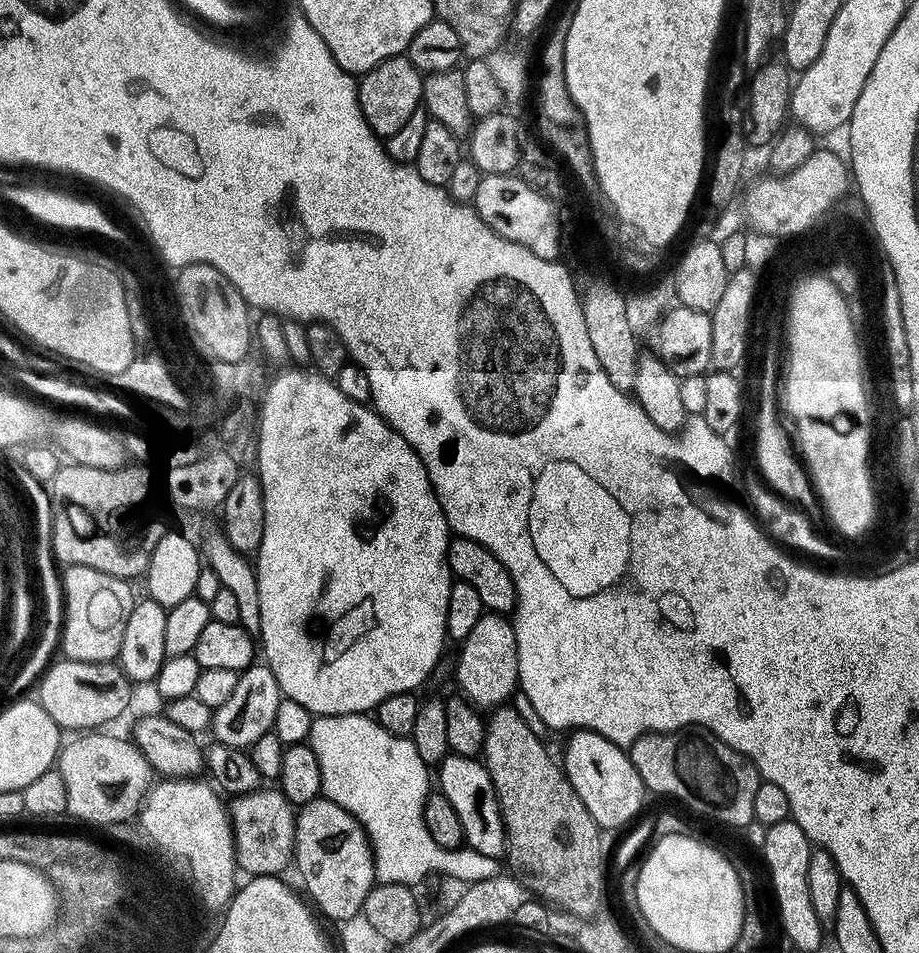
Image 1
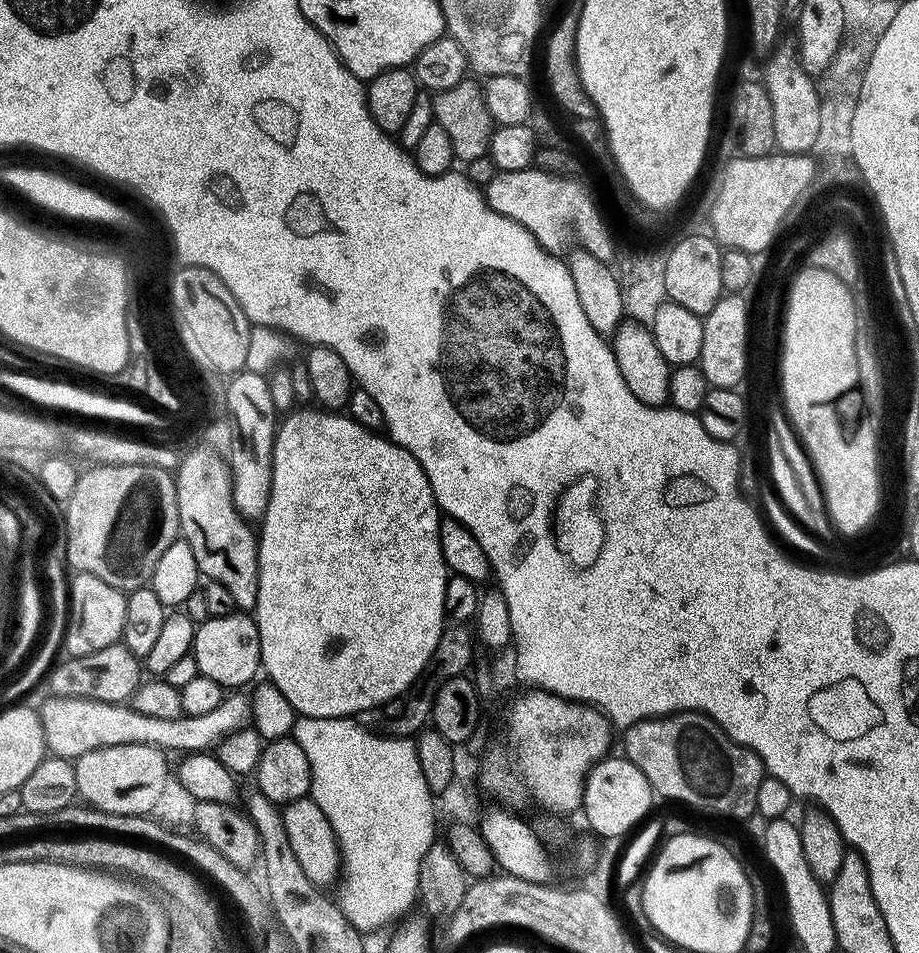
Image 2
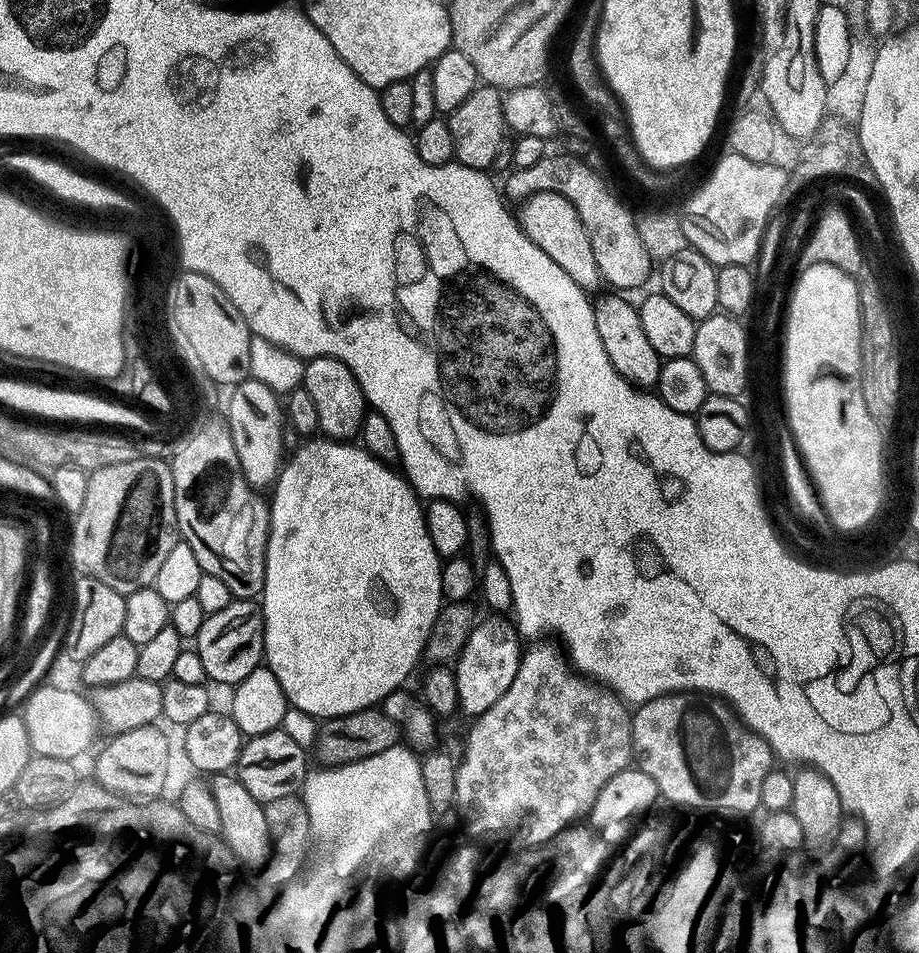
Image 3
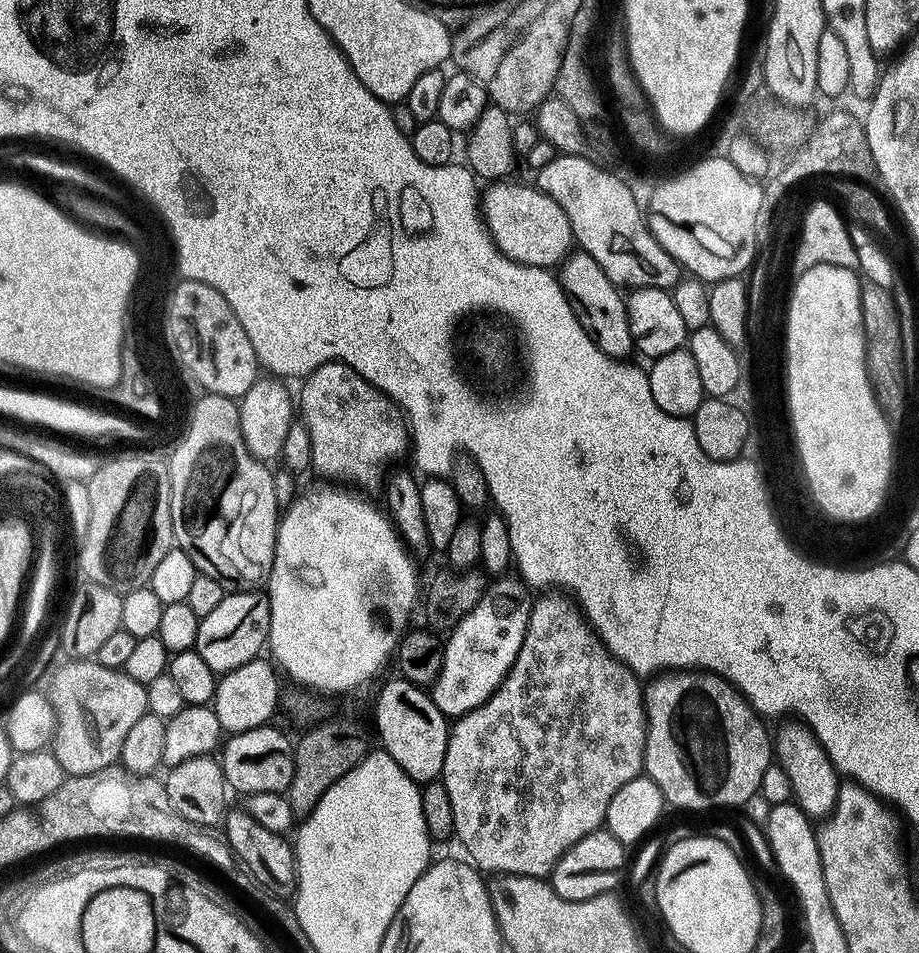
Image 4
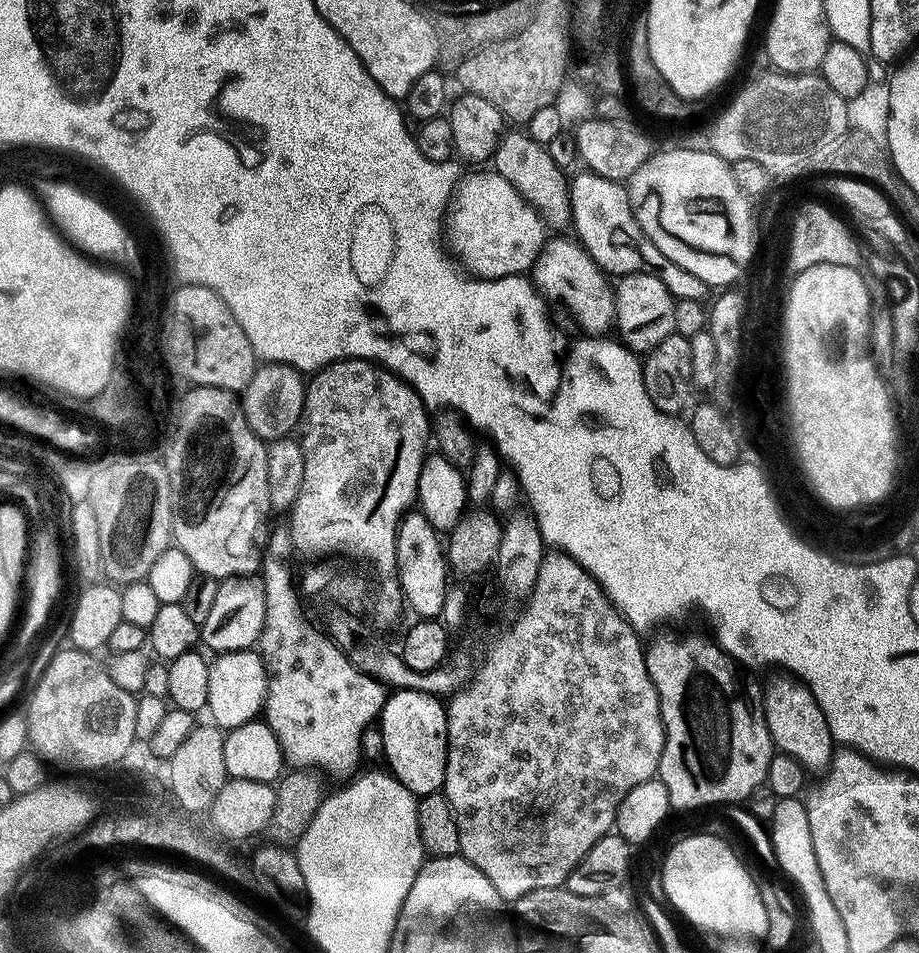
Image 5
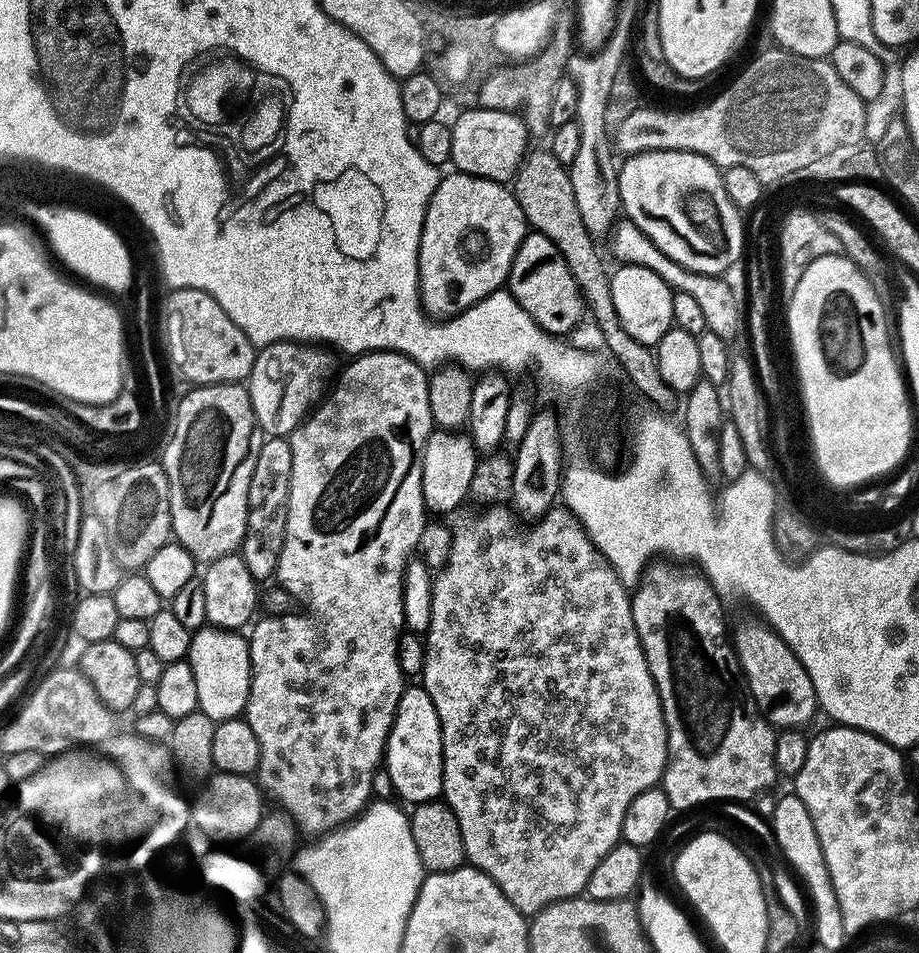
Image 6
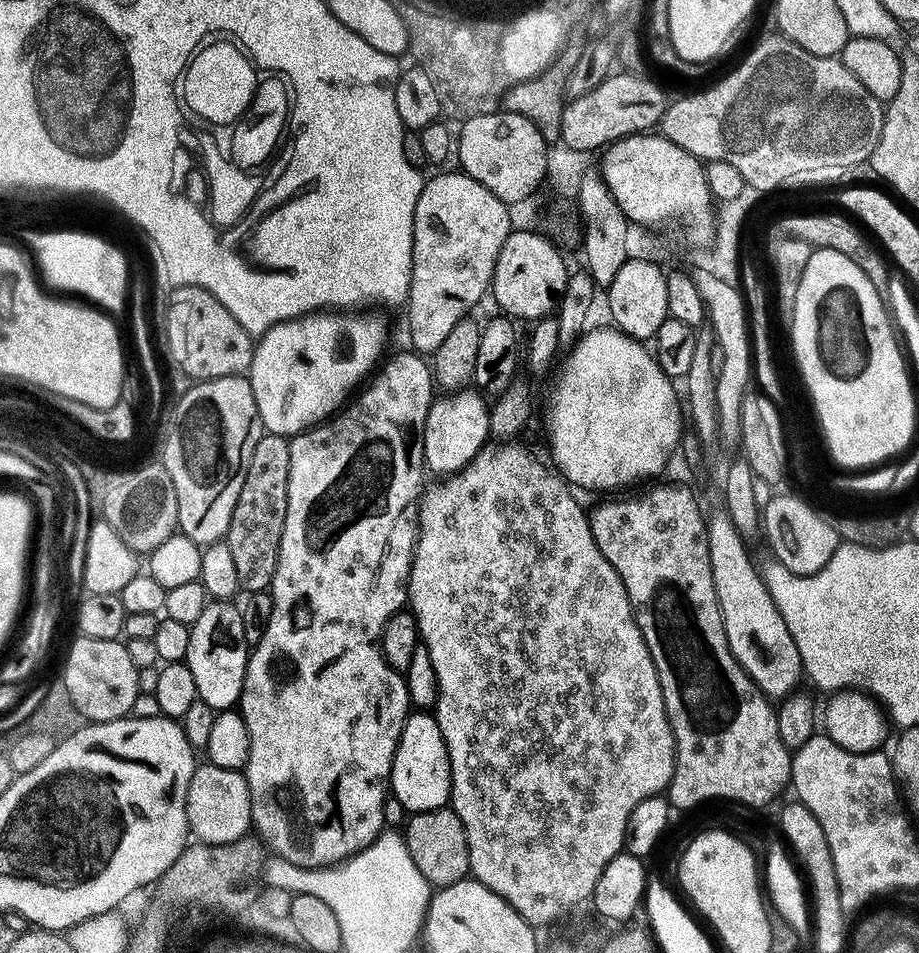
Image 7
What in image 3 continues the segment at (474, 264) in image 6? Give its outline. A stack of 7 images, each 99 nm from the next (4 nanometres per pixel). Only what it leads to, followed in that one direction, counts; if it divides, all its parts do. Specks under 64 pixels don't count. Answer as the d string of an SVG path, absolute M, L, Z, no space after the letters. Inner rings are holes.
M533 192L519 208L518 223L526 238L530 238L538 250L543 250L546 258L554 258L579 288L589 294L595 293L595 288L601 287L602 277L594 258L594 246L590 246L590 234L586 234L586 226L582 226L576 207L557 192Z

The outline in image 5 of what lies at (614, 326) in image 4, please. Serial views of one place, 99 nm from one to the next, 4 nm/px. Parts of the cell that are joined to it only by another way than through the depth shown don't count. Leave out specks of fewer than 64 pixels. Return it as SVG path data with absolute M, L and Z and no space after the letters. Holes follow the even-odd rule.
M556 234L553 238L545 239L542 250L538 254L538 258L533 262L530 269L530 279L532 285L535 286L537 292L544 297L545 301L553 309L561 308L568 315L568 320L576 328L581 328L583 335L588 338L604 338L613 331L614 321L616 318L616 293L614 284L606 275L603 268L598 266L598 262L594 262L594 258L584 245L575 239L567 240L564 234Z

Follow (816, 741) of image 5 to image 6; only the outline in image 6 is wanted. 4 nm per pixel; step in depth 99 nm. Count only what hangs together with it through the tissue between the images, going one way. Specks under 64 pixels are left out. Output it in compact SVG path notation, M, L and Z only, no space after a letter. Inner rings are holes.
M759 619L748 620L736 628L734 647L740 660L740 670L748 682L748 692L766 717L777 730L800 730L818 716L814 682L802 662L790 650L784 639Z

